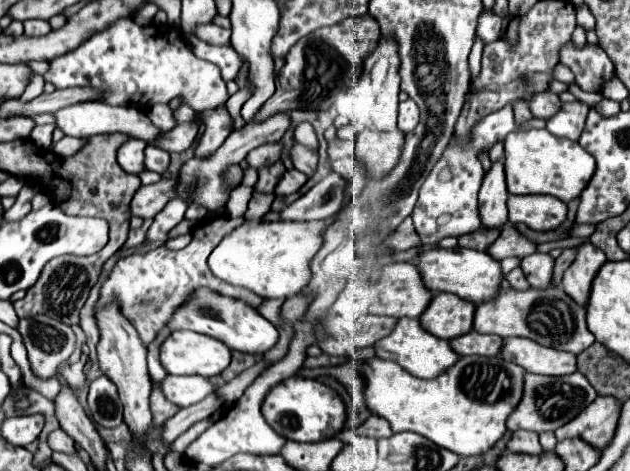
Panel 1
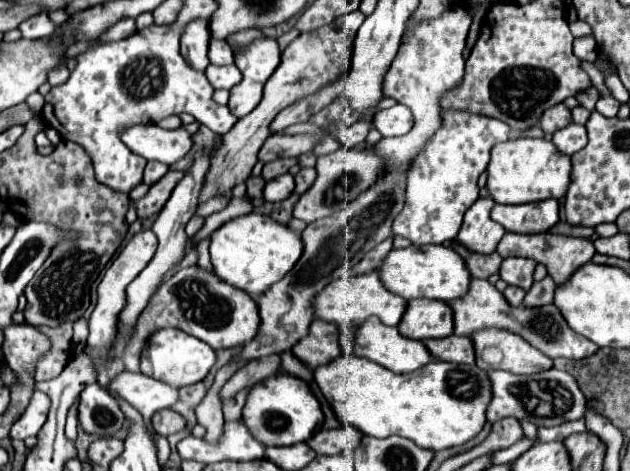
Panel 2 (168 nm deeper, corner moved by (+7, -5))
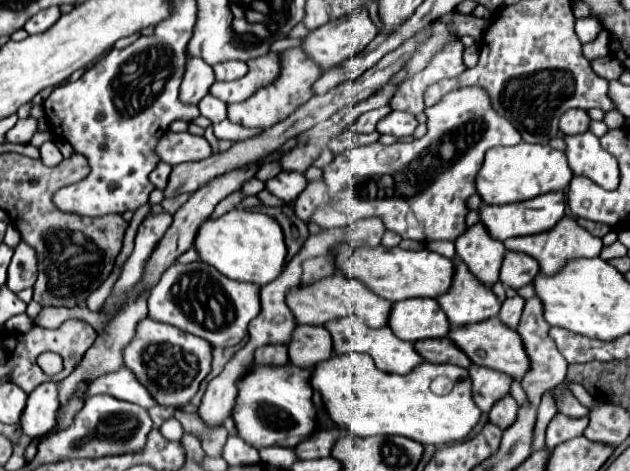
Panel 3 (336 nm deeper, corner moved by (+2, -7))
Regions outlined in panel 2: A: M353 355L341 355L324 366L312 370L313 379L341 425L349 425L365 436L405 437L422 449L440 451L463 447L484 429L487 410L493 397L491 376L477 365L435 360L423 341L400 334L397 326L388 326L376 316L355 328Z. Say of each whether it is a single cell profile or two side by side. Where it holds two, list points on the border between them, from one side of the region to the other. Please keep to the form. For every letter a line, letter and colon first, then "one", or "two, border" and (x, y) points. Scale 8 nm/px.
A: two, border (353, 355), (373, 360), (399, 374), (412, 372), (435, 360)

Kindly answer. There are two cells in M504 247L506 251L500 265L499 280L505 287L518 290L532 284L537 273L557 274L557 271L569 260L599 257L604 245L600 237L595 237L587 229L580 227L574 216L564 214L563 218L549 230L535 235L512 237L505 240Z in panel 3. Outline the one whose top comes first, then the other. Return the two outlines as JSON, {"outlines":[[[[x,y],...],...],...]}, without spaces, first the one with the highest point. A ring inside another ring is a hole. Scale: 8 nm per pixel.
{"outlines":[[[[564,214],[563,218],[549,230],[535,235],[512,237],[509,240],[505,240],[504,247],[508,251],[518,251],[530,255],[539,262],[540,273],[553,275],[557,274],[557,271],[563,265],[566,265],[566,262],[569,260],[599,257],[599,252],[604,245],[600,237],[595,237],[587,229],[580,227],[574,216]]],[[[505,251],[500,265],[499,280],[505,287],[518,290],[532,284],[540,273],[539,262],[530,255],[518,251]]]]}

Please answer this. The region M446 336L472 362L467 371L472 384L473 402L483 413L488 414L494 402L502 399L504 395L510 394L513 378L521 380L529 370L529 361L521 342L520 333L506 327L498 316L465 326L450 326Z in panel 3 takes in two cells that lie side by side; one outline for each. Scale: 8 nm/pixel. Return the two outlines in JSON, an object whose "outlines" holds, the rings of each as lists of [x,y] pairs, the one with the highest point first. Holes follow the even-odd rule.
{"outlines":[[[[498,316],[465,326],[450,326],[446,336],[458,349],[461,349],[462,353],[465,353],[466,357],[469,357],[472,364],[501,371],[518,380],[521,380],[529,370],[529,361],[521,342],[520,333],[506,327]]],[[[471,364],[467,371],[472,384],[473,402],[483,413],[488,414],[494,402],[510,394],[513,378],[506,373],[475,364]]]]}

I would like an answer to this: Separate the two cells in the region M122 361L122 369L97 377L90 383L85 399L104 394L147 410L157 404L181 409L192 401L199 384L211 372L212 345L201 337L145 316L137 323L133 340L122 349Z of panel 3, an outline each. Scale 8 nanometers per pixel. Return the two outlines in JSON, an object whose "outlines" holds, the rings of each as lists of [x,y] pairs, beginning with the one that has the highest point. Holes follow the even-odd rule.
{"outlines":[[[[145,316],[137,323],[133,340],[122,349],[122,361],[155,402],[181,409],[192,401],[199,384],[211,372],[212,345],[201,337]]],[[[125,366],[116,372],[107,373],[93,380],[86,392],[85,399],[97,394],[135,403],[147,410],[151,410],[158,404],[153,397],[150,397],[150,393],[144,385],[141,385],[141,382],[137,381],[130,369],[126,369]]]]}

